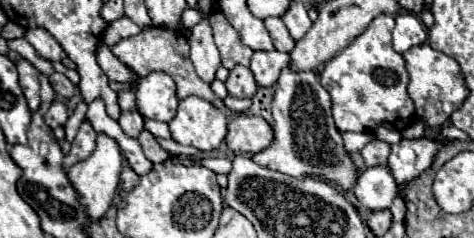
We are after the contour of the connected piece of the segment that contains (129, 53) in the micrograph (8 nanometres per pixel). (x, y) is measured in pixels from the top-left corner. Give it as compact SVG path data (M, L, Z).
M156 26L142 30L136 36L130 36L126 40L120 40L112 52L126 64L132 66L132 70L136 70L136 74L140 76L148 76L154 70L166 72L172 76L172 80L178 86L178 98L186 98L186 96L198 96L206 101L213 102L215 94L209 84L204 84L200 80L200 76L194 72L194 66L190 62L190 44L186 40L186 36L182 32L172 32L172 30L160 30Z

